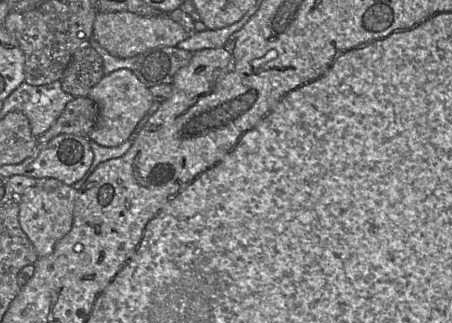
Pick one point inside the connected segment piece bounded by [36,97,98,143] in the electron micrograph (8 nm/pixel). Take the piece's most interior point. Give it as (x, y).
(79, 117)

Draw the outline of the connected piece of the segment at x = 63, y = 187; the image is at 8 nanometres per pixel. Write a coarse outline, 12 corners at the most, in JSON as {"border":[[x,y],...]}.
{"border":[[55,178],[15,198],[38,257],[73,223],[76,189]]}

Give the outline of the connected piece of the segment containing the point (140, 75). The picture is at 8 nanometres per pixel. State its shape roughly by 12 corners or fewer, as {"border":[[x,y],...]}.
{"border":[[177,46],[136,55],[147,88],[172,84],[192,54]]}

